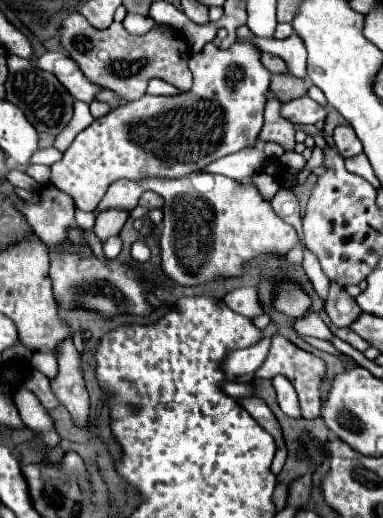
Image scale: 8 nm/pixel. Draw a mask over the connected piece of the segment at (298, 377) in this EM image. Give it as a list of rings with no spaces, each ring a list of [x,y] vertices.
[[[276,335],[276,337],[272,337],[270,353],[268,353],[264,365],[256,371],[256,377],[284,375],[292,383],[296,393],[298,393],[298,403],[300,403],[302,417],[304,419],[314,419],[314,417],[320,417],[320,381],[324,377],[324,371],[326,371],[326,365],[324,365],[324,361],[320,357],[310,355],[310,353],[298,349],[288,339]]]

